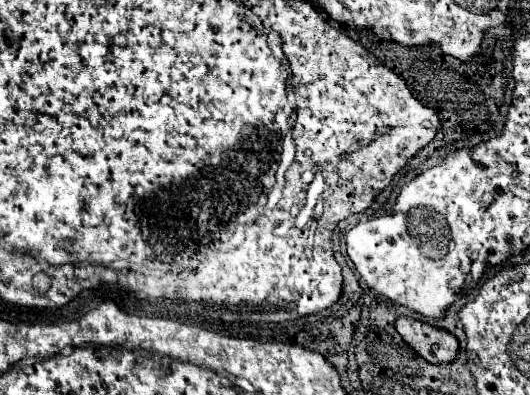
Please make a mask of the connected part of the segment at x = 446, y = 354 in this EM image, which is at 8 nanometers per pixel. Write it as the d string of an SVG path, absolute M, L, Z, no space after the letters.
M398 317L396 331L428 363L440 365L440 363L452 363L452 359L458 359L458 351L460 351L458 339L448 331L420 323L412 317Z

